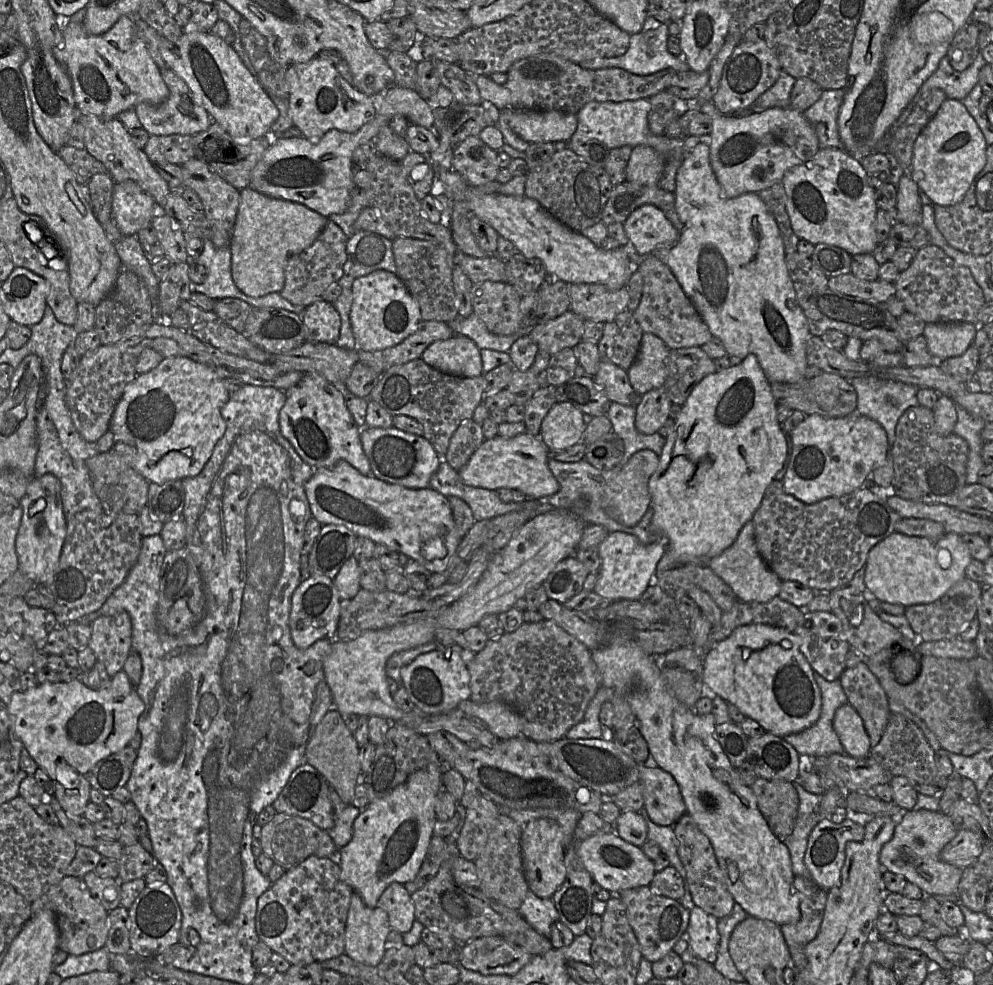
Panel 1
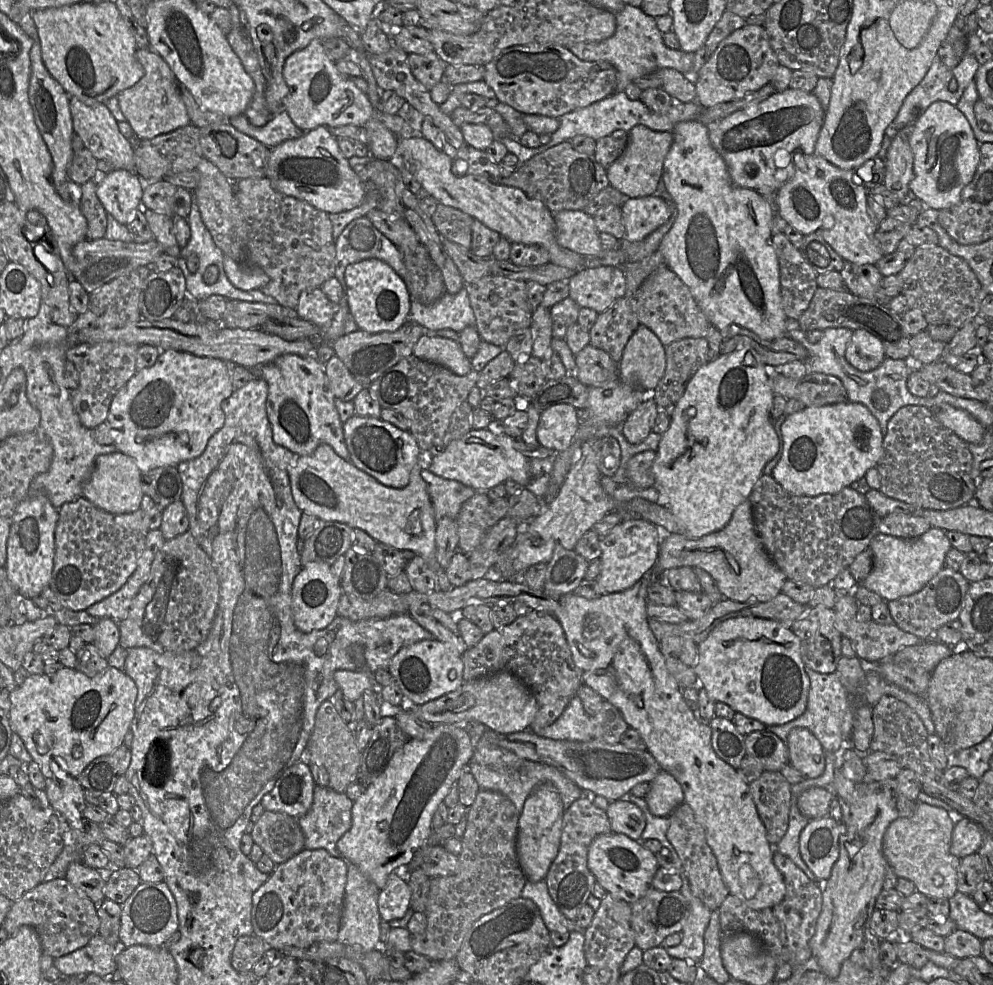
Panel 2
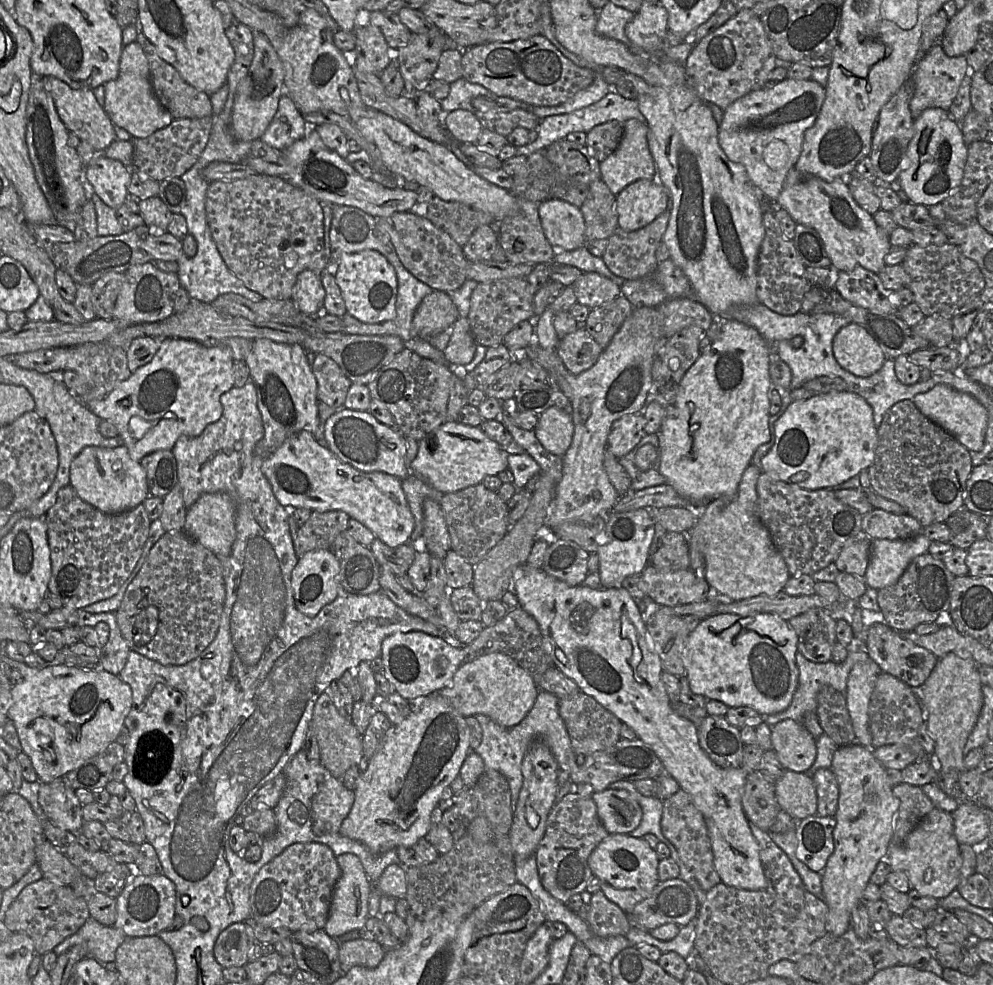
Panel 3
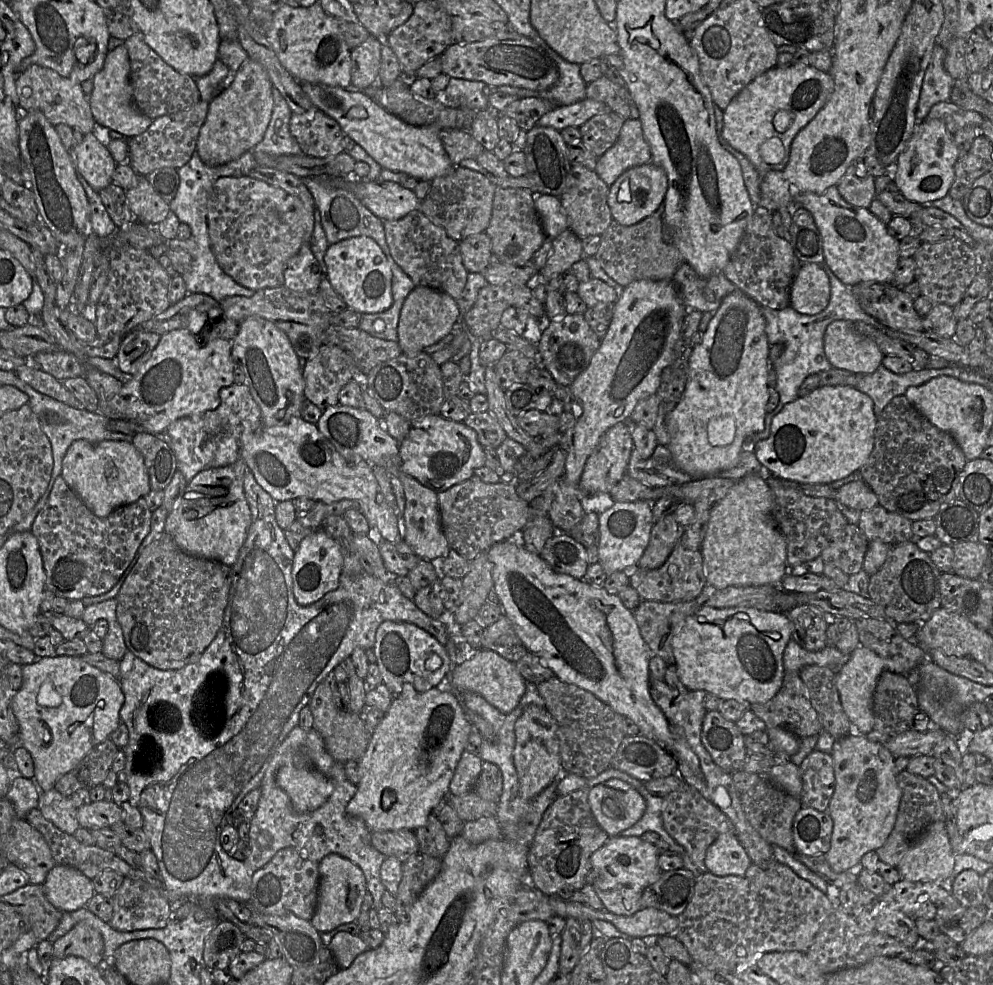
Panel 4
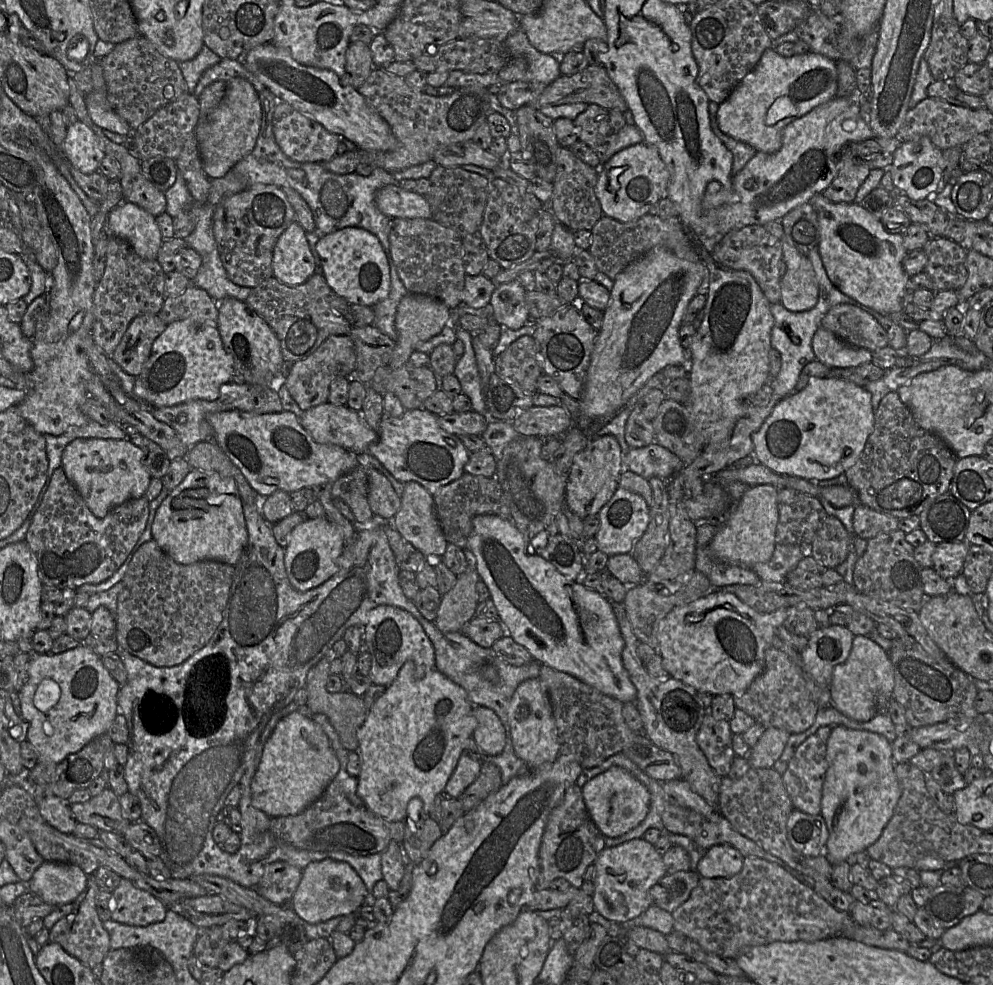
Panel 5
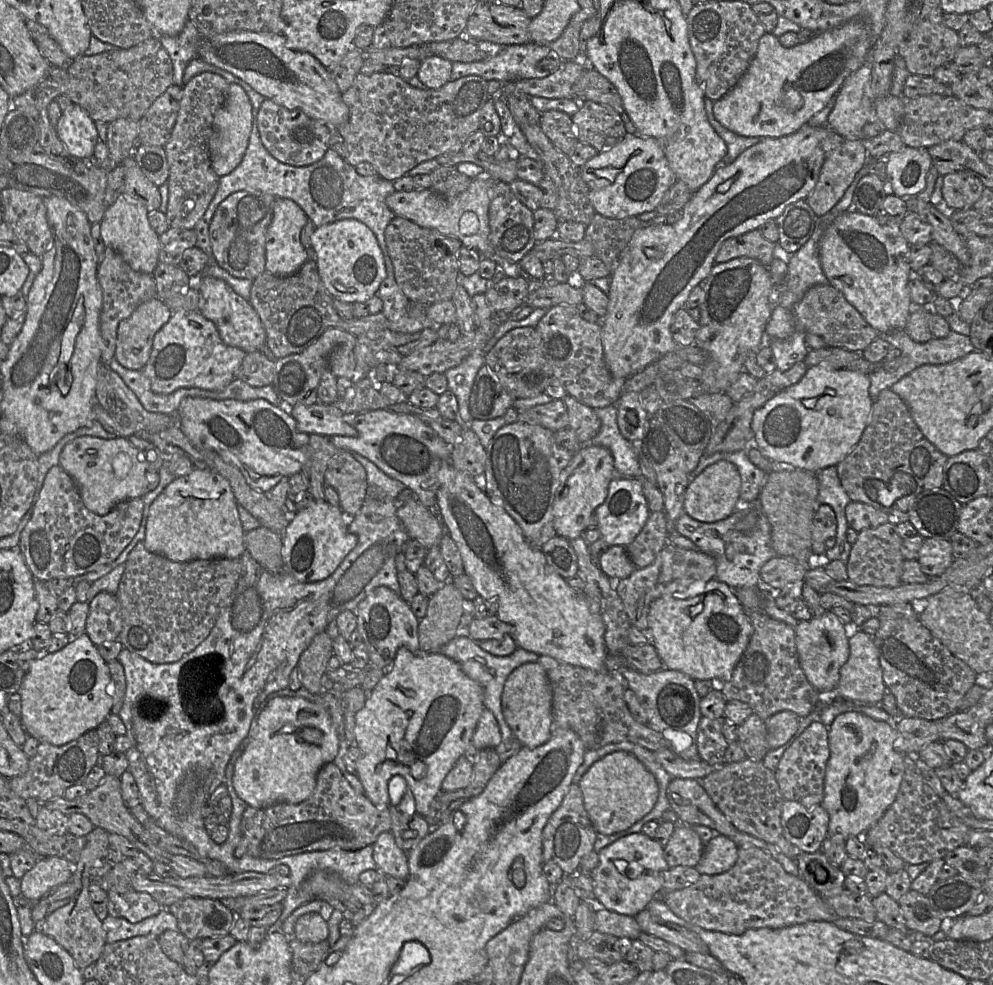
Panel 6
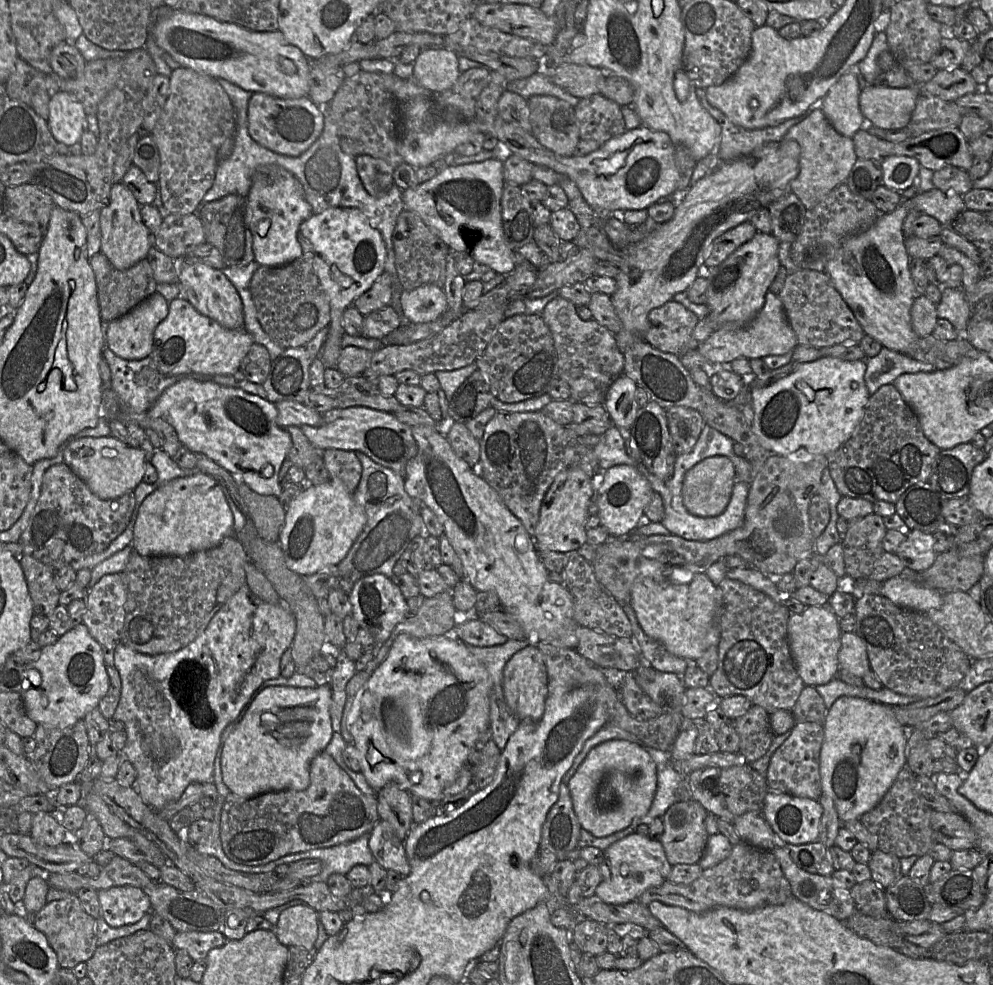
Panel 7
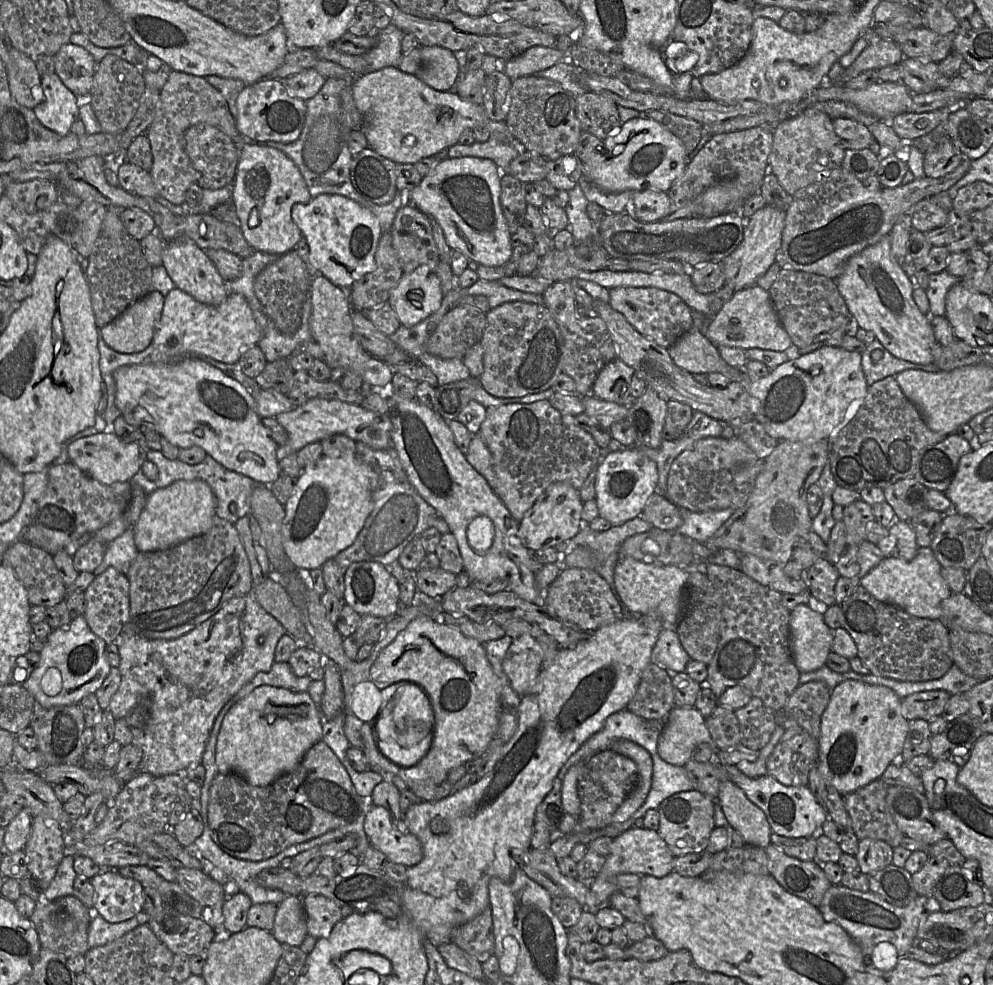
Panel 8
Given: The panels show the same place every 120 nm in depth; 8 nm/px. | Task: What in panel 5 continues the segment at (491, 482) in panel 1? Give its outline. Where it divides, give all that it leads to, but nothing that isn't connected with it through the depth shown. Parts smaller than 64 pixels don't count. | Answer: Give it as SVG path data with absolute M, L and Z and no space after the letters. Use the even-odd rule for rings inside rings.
M423 408L406 410L399 417L385 416L383 412L378 439L368 448L367 452L375 457L398 481L402 483L417 482L433 496L441 487L464 474L464 465L470 455L460 439L443 430L438 424L437 416Z

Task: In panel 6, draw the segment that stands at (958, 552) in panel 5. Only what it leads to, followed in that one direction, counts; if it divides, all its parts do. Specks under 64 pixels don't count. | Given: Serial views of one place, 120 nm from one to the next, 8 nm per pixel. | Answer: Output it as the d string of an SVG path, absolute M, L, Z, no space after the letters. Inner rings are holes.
M943 538L924 539L916 560L929 578L943 574L954 560L950 541Z

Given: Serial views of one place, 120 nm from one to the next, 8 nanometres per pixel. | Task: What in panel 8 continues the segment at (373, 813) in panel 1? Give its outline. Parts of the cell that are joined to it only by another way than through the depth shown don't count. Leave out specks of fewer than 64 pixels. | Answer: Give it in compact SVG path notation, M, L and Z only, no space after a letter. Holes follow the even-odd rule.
M421 616L412 620L398 633L395 639L378 655L370 668L370 681L382 690L395 683L414 683L427 695L433 710L432 744L427 756L415 766L401 767L388 760L377 745L374 727L376 724L363 723L361 737L364 752L372 770L397 775L400 778L447 780L448 773L455 767L464 765L481 755L490 741L497 736L500 712L500 680L494 673L483 648L483 645L468 638L459 631L441 621Z

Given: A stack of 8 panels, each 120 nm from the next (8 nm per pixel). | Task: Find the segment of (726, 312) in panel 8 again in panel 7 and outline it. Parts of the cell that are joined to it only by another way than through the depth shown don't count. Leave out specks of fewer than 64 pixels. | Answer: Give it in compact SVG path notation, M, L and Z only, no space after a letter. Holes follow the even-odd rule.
M768 291L762 309L750 322L742 326L722 326L715 329L697 349L709 363L713 365L721 365L730 364L733 360L740 357L752 359L764 358L768 355L783 355L793 350L797 345L797 336L789 323L781 300L777 295Z

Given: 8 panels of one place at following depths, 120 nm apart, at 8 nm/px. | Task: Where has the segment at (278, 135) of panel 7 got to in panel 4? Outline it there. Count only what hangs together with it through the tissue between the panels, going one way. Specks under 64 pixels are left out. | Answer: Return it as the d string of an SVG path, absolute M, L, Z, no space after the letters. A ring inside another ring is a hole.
M315 107L303 114L292 113L290 133L296 139L302 153L307 156L325 158L344 152L343 139L345 134L339 123Z

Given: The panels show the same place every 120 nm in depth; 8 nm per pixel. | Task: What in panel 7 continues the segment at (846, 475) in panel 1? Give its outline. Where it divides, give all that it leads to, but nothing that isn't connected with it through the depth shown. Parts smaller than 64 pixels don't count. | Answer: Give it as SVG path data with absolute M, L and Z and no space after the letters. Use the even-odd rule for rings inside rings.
M822 356L812 362L799 364L788 376L766 387L750 389L752 426L762 447L770 454L778 454L795 462L806 462L816 455L827 455L847 441L860 423L868 393L864 375L865 360L847 361Z

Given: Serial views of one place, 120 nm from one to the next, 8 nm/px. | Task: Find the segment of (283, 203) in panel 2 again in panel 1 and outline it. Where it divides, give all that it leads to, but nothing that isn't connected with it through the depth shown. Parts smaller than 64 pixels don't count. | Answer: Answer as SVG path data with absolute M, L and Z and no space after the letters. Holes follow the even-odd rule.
M197 158L180 166L183 170L183 188L190 188L199 196L206 217L232 230L240 203L240 190ZM328 221L314 243L302 252L292 255L285 267L285 282L280 295L291 304L307 307L322 299L323 292L343 275L347 260L346 246L348 237L333 221Z

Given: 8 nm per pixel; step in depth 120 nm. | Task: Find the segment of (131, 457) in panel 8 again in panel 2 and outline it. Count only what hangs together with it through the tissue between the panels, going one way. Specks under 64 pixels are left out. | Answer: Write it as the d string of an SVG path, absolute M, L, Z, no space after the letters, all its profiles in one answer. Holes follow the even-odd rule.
M122 452L99 455L89 480L84 484L82 497L97 508L113 514L123 514L140 508L144 496L142 472L134 460Z

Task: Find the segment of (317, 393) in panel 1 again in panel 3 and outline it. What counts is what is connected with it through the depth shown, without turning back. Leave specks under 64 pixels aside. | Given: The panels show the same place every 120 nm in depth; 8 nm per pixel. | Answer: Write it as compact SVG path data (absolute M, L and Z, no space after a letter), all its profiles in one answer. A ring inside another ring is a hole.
M265 338L255 339L244 362L257 389L257 406L264 427L264 436L255 446L255 455L269 456L286 439L301 431L311 432L319 443L326 446L323 424L318 416L317 381L303 347Z

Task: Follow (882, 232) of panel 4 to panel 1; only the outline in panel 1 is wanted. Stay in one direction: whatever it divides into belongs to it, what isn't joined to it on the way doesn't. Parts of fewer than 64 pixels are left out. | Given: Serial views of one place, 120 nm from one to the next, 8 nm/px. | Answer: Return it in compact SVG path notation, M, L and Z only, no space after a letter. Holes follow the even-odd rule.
M820 148L810 160L784 174L786 210L793 231L800 239L813 245L836 246L851 256L874 251L877 246L876 189L869 185L860 160L843 148Z

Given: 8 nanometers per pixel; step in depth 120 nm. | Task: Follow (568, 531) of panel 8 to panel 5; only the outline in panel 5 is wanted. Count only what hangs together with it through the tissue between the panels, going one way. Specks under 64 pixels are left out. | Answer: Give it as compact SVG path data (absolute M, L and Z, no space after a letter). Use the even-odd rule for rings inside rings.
M612 435L589 438L587 446L573 459L566 481L565 503L583 520L598 514L619 487L622 472L621 448L617 439Z

